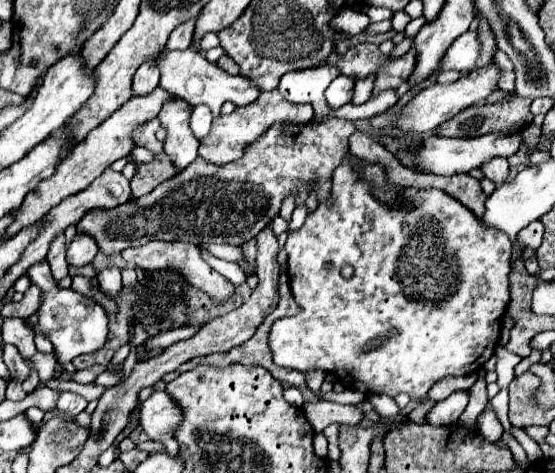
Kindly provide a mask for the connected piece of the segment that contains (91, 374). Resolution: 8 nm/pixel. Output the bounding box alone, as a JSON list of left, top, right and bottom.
[59,365,106,384]

